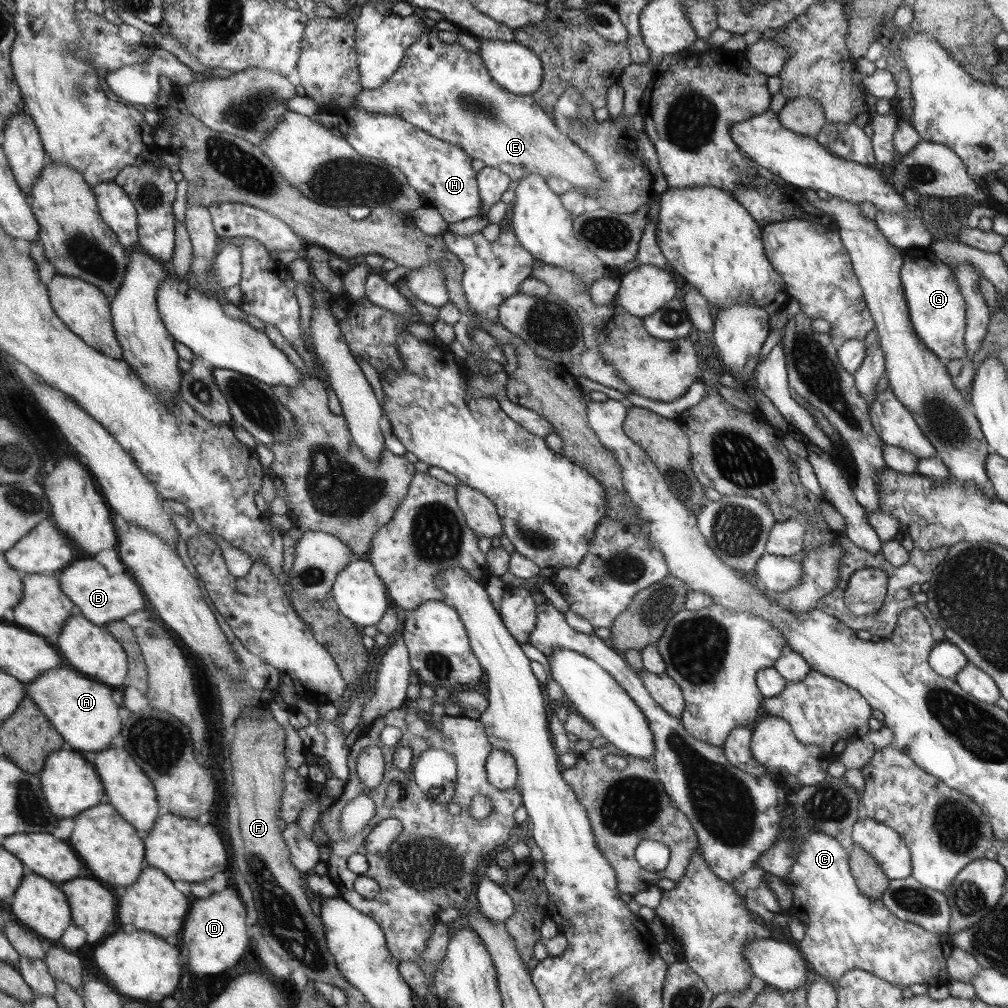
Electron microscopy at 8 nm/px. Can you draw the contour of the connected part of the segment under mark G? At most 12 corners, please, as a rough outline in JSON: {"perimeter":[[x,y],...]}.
{"perimeter":[[930,248],[904,250],[911,323],[943,362],[964,360],[967,304]]}

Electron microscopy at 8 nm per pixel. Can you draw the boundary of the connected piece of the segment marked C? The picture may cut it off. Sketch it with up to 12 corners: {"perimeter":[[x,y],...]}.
{"perimeter":[[808,833],[781,879],[813,976],[951,982],[950,933],[864,896],[850,850]]}

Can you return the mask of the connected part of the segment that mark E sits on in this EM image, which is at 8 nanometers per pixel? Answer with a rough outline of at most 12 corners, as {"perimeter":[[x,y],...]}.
{"perimeter":[[408,48],[358,102],[460,147],[512,182],[603,190],[592,156],[480,54]]}

